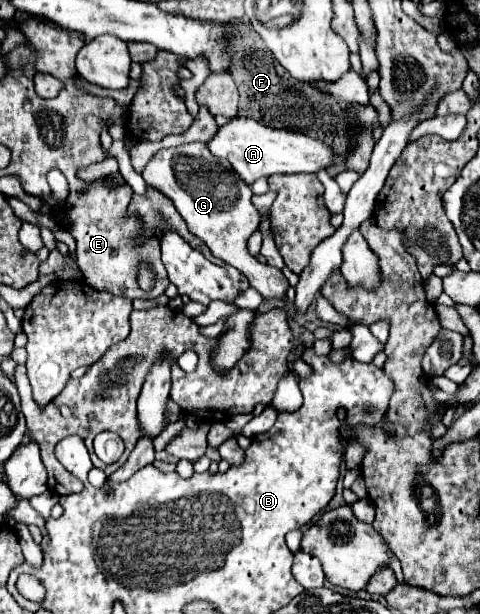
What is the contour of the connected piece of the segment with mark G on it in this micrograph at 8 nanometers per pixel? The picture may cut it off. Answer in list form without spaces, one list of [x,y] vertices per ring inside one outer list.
[[[205,143],[179,145],[157,151],[141,175],[149,187],[159,189],[175,203],[175,209],[187,221],[189,231],[195,233],[215,257],[239,269],[249,279],[249,285],[255,287],[265,299],[285,297],[289,287],[285,275],[273,265],[263,265],[247,251],[247,239],[259,225],[259,213],[251,203],[251,187],[235,175],[225,159],[213,157]]]

